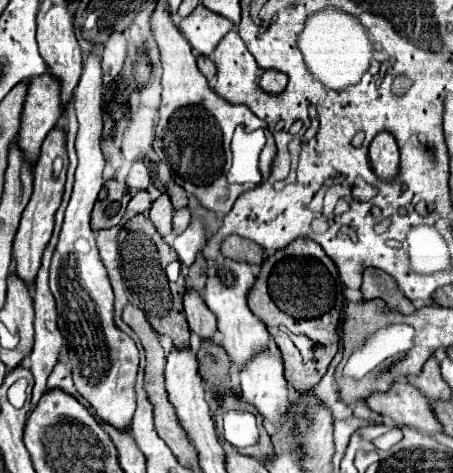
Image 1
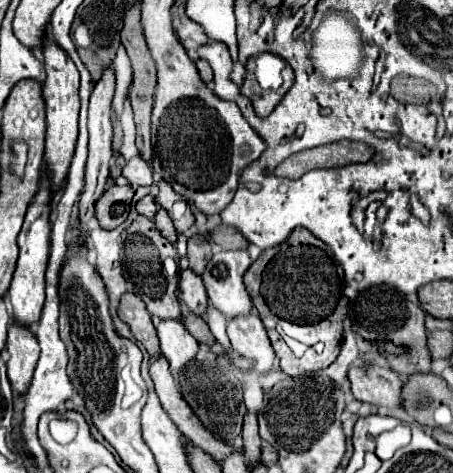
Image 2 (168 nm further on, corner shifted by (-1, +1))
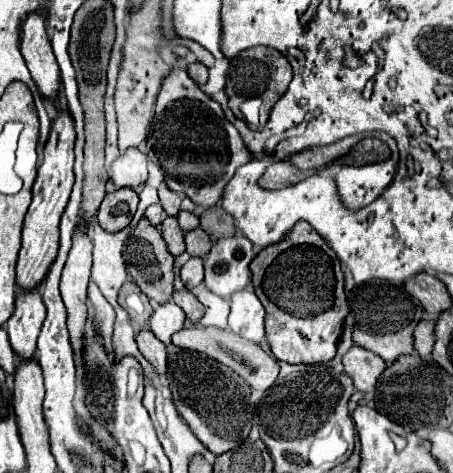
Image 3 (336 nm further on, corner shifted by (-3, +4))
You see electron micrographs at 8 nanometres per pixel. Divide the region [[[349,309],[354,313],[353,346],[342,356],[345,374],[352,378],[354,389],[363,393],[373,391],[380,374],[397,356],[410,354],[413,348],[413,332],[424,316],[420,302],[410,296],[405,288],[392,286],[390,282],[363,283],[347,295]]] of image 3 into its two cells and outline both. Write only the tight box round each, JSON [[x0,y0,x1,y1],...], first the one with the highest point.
[[347,282,424,364],[341,343,387,393]]

